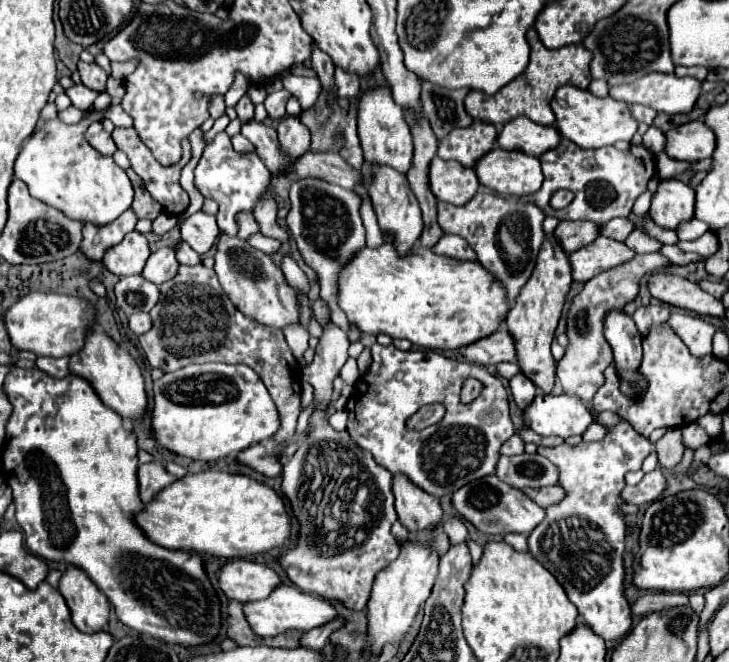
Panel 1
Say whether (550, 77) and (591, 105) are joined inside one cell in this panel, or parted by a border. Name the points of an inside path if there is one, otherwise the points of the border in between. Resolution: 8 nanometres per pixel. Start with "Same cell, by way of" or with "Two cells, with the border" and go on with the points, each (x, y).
Two cells, with the border (555, 124), (554, 114), (550, 113), (549, 106), (556, 91), (562, 85), (567, 84), (587, 89)

